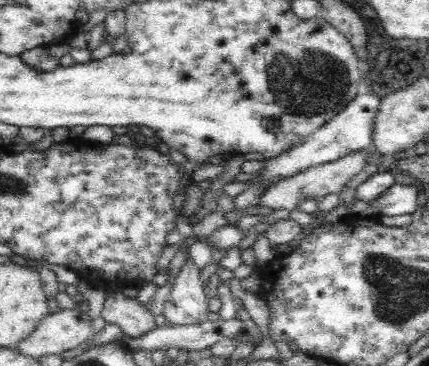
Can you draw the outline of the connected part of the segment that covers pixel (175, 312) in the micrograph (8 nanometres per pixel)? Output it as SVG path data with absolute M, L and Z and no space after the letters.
M190 259L181 267L163 313L173 326L198 324L208 315L208 297L199 279L201 269Z

